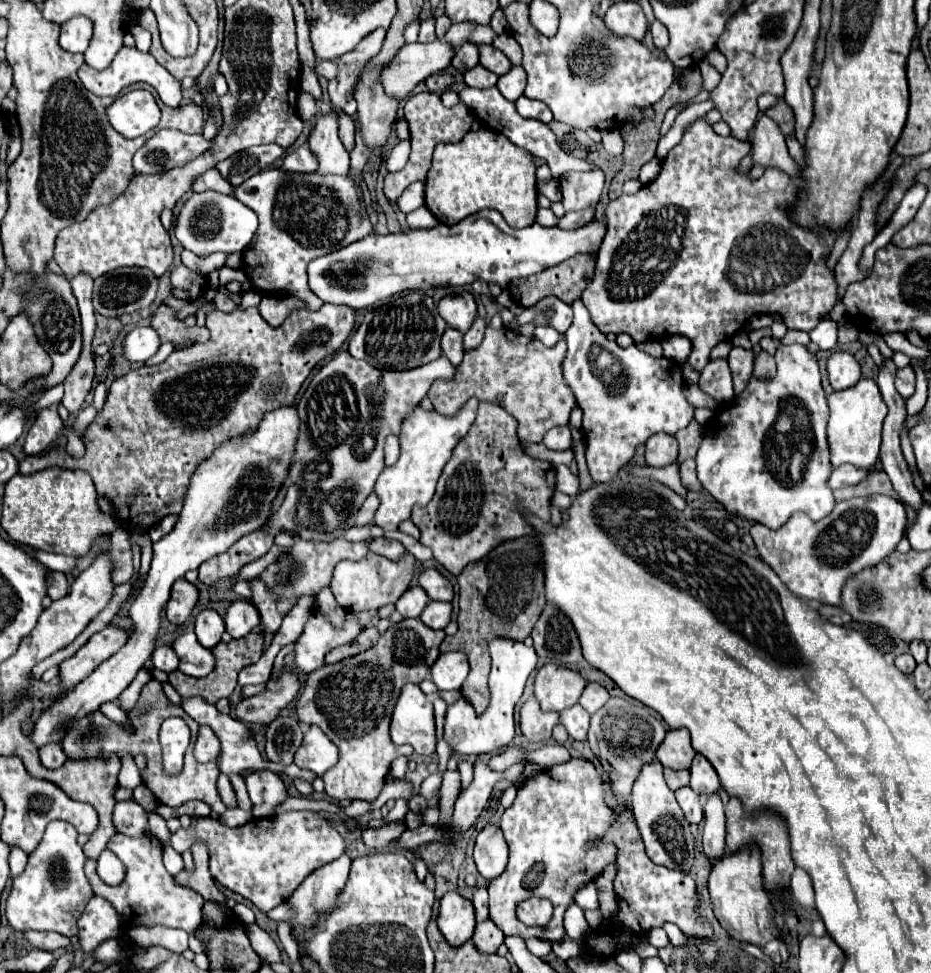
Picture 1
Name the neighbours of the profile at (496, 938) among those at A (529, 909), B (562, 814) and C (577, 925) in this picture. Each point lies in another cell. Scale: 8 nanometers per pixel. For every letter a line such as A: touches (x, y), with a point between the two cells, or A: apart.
A: apart
B: touches (497, 926)
C: apart

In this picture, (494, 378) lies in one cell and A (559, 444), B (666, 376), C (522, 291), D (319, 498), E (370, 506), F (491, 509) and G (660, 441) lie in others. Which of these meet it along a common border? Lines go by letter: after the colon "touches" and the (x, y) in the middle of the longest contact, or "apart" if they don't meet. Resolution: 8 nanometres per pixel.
A: touches (552, 428)
B: touches (563, 375)
C: apart
D: touches (442, 379)
E: apart
F: touches (508, 413)
G: apart

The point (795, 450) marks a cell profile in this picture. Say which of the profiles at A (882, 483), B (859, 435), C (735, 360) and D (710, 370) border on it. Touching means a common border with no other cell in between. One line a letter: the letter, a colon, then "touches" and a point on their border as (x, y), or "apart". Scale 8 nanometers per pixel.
A: touches (834, 496)
B: touches (826, 434)
C: touches (744, 386)
D: touches (729, 401)

